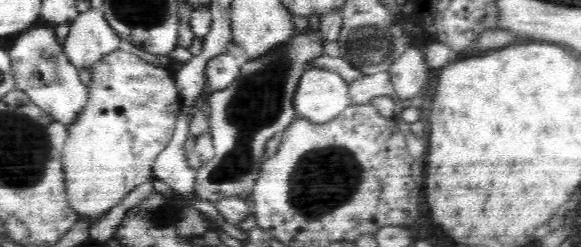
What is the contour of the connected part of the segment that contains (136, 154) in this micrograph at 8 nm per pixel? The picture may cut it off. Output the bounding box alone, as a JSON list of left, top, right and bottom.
[60,49,179,226]

